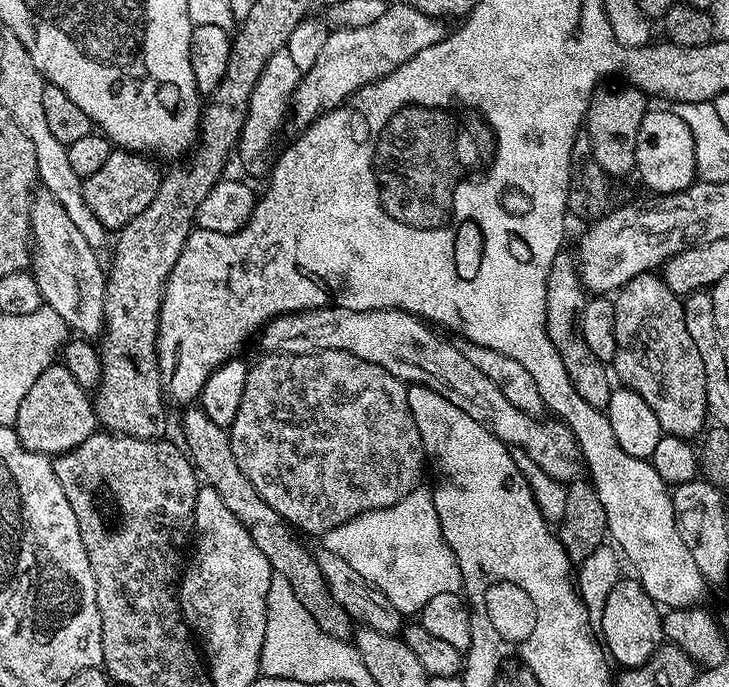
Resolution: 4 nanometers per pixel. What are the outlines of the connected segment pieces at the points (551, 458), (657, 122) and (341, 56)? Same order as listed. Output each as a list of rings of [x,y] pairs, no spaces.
[[[329,306],[327,308],[308,308],[304,312],[287,312],[275,316],[268,321],[258,333],[260,352],[271,354],[285,352],[286,354],[306,354],[322,350],[342,350],[354,354],[358,358],[366,358],[366,362],[374,362],[382,366],[382,370],[393,372],[399,380],[408,384],[421,384],[454,402],[474,422],[486,426],[503,444],[513,449],[525,452],[534,458],[550,475],[561,481],[575,481],[582,472],[582,457],[580,448],[572,431],[563,421],[555,418],[537,418],[518,410],[478,370],[478,366],[470,363],[470,358],[460,352],[455,343],[443,340],[439,331],[433,330],[421,317],[400,308],[375,308],[374,310],[346,310]]]
[[[650,110],[642,118],[642,126],[638,126],[635,171],[640,172],[645,186],[655,194],[680,192],[697,179],[694,134],[690,134],[690,126],[674,110]]]
[[[407,2],[393,3],[386,14],[382,14],[378,22],[370,22],[370,26],[329,31],[317,62],[301,75],[300,85],[292,95],[291,119],[296,119],[300,126],[313,124],[325,110],[340,107],[358,89],[375,84],[402,66],[402,62],[414,58],[414,54],[437,44],[445,35],[446,28],[441,21],[419,13]]]

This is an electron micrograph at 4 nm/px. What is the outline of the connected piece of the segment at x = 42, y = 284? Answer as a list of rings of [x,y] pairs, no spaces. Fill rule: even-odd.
[[[48,191],[33,195],[28,221],[32,227],[30,271],[38,282],[38,290],[42,290],[45,305],[62,314],[73,333],[84,338],[99,337],[104,331],[106,268],[96,257],[97,249],[82,238],[78,226],[70,222],[66,210]]]

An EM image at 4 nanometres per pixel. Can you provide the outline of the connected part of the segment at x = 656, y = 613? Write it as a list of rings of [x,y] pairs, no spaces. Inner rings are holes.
[[[621,578],[610,590],[599,635],[606,645],[607,655],[615,663],[617,660],[621,669],[642,666],[665,643],[661,609],[650,598],[650,594],[646,594],[639,580]]]

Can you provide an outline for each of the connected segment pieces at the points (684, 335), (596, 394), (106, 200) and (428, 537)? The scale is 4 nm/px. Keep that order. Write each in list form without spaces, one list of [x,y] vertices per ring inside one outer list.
[[[659,275],[636,276],[615,293],[614,332],[616,353],[610,361],[610,368],[615,379],[620,379],[619,383],[623,387],[642,396],[647,406],[654,410],[664,434],[685,438],[699,437],[710,420],[706,402],[706,370],[702,370],[698,346],[694,346],[694,341],[686,330],[684,300],[676,296],[674,290],[670,290],[670,286],[666,286],[666,282]]]
[[[561,250],[546,278],[546,330],[562,358],[562,366],[566,366],[566,374],[570,374],[570,382],[574,382],[574,390],[582,394],[582,402],[590,402],[590,406],[604,410],[610,402],[614,384],[605,361],[594,358],[594,350],[586,346],[586,338],[580,329],[580,315],[585,303],[586,289],[580,281],[580,266],[571,251]]]
[[[114,150],[97,172],[83,177],[82,198],[86,198],[90,214],[94,214],[104,228],[119,230],[126,227],[130,221],[138,218],[138,214],[142,214],[142,210],[146,210],[146,206],[150,206],[150,202],[154,202],[162,172],[151,162],[147,155],[138,152]]]
[[[424,486],[406,494],[406,498],[394,502],[394,506],[363,512],[352,520],[342,522],[334,530],[324,533],[322,544],[334,554],[346,558],[346,562],[350,562],[350,566],[354,566],[354,570],[358,570],[358,574],[362,574],[362,578],[366,578],[368,583],[387,592],[390,602],[394,602],[401,614],[419,613],[420,609],[426,606],[426,602],[430,602],[430,598],[435,598],[437,594],[454,594],[464,587],[460,563],[456,561],[452,548],[442,534],[438,510],[434,510],[432,493]]]

